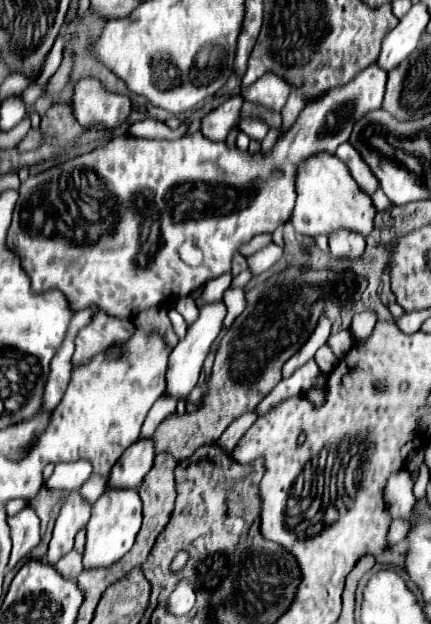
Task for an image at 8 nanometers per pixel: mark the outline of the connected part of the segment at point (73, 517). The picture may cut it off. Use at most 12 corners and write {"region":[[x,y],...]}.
{"region":[[79,492],[65,498],[47,550],[49,564],[73,550],[91,504]]}

